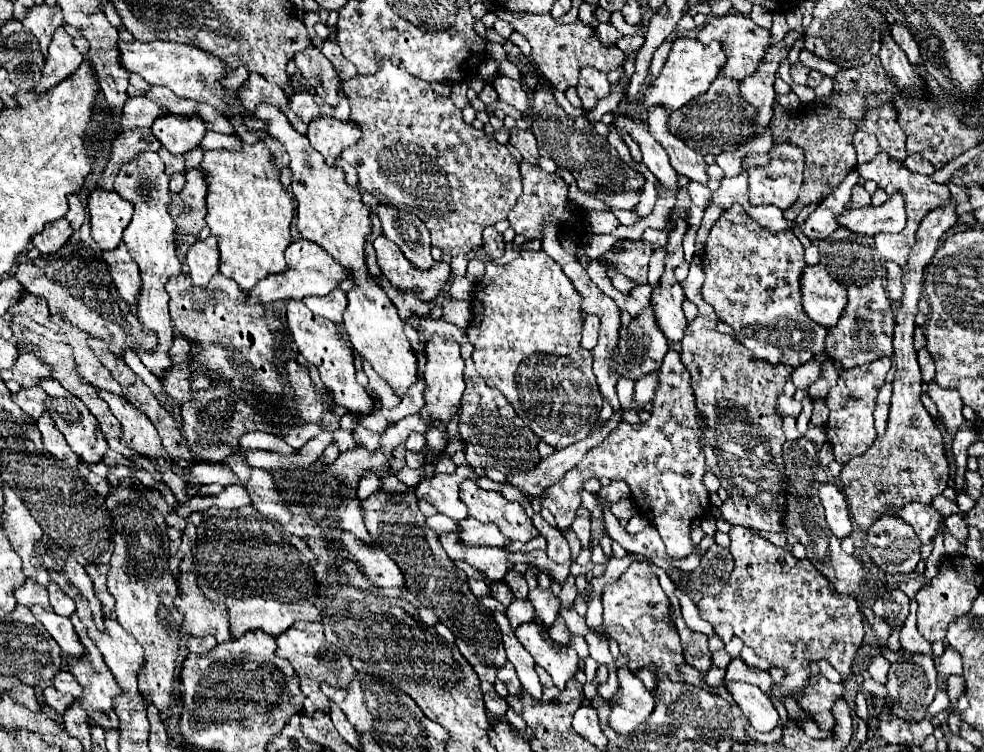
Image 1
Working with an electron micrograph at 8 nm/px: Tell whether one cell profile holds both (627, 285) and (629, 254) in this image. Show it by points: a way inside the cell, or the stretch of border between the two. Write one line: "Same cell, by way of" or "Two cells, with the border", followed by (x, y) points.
Two cells, with the border (604, 256), (604, 258), (608, 261), (610, 267), (612, 267), (615, 271), (624, 274), (625, 276), (627, 276), (627, 278), (635, 281), (638, 285)

